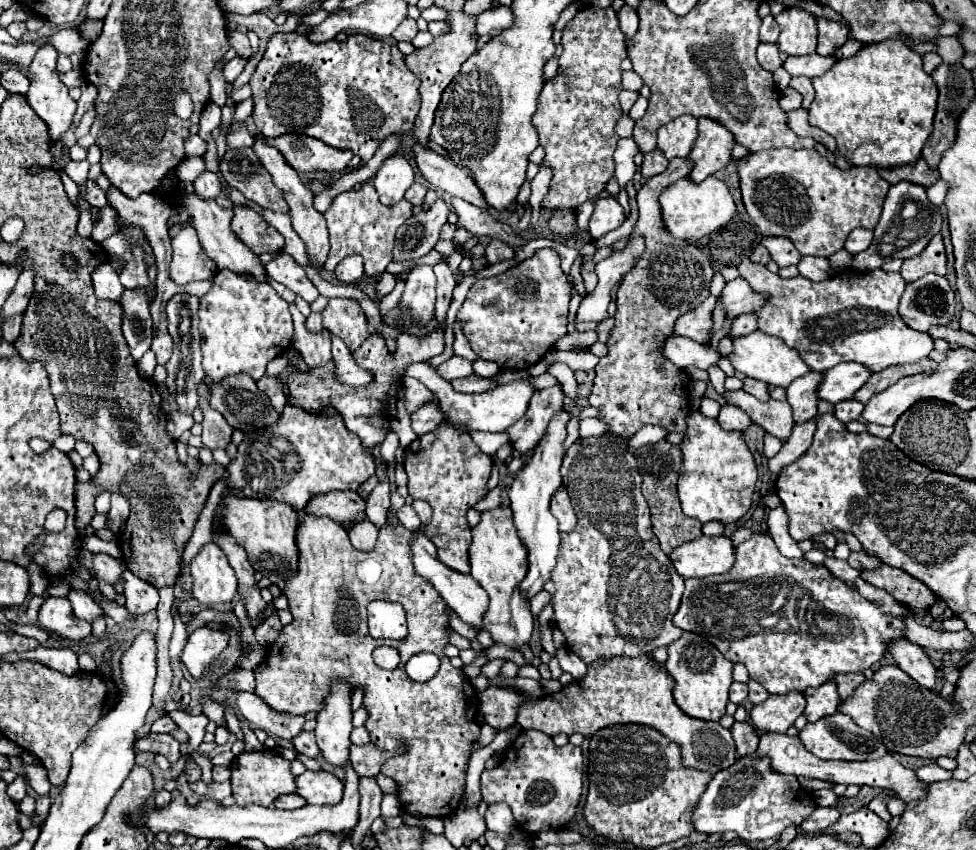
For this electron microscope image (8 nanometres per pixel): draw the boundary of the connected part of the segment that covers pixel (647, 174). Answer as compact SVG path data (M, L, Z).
M654 150L652 154L644 154L642 176L644 176L644 178L652 178L652 176L664 172L666 166L668 166L668 160L664 158L664 154L660 154L660 150Z

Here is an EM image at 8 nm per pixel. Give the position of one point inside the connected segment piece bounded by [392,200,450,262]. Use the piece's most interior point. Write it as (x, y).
(417, 235)

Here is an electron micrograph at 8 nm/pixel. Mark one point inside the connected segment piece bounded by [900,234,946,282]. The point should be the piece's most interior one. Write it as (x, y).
(933, 259)

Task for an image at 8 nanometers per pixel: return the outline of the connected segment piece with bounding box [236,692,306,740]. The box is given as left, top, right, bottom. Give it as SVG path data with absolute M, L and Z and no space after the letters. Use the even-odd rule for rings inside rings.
M238 692L236 706L238 706L238 712L242 714L242 718L250 726L266 730L268 734L276 734L286 740L292 740L296 734L300 734L302 724L306 722L304 716L280 714L276 710L270 710L270 706L252 692Z

